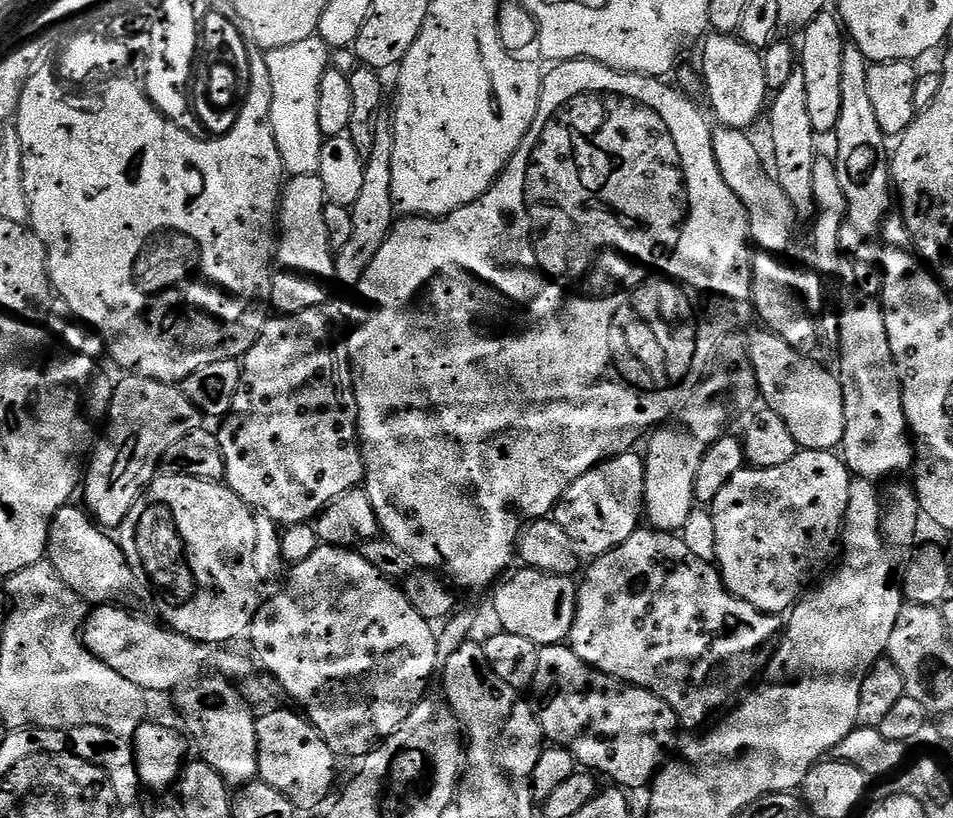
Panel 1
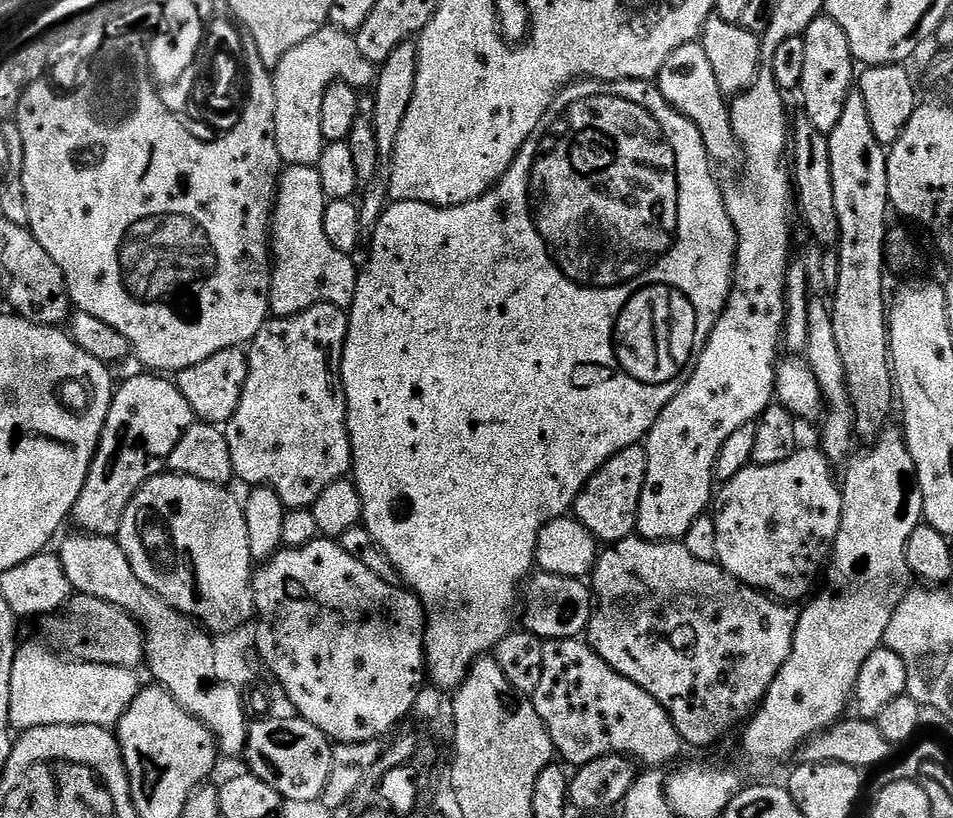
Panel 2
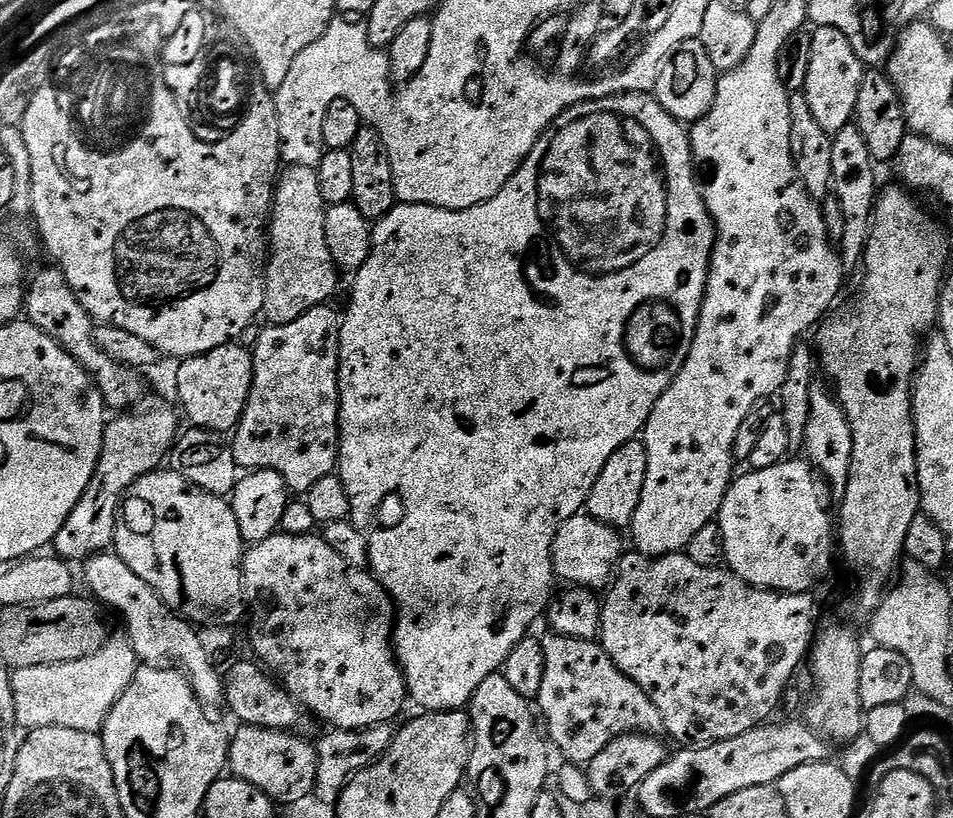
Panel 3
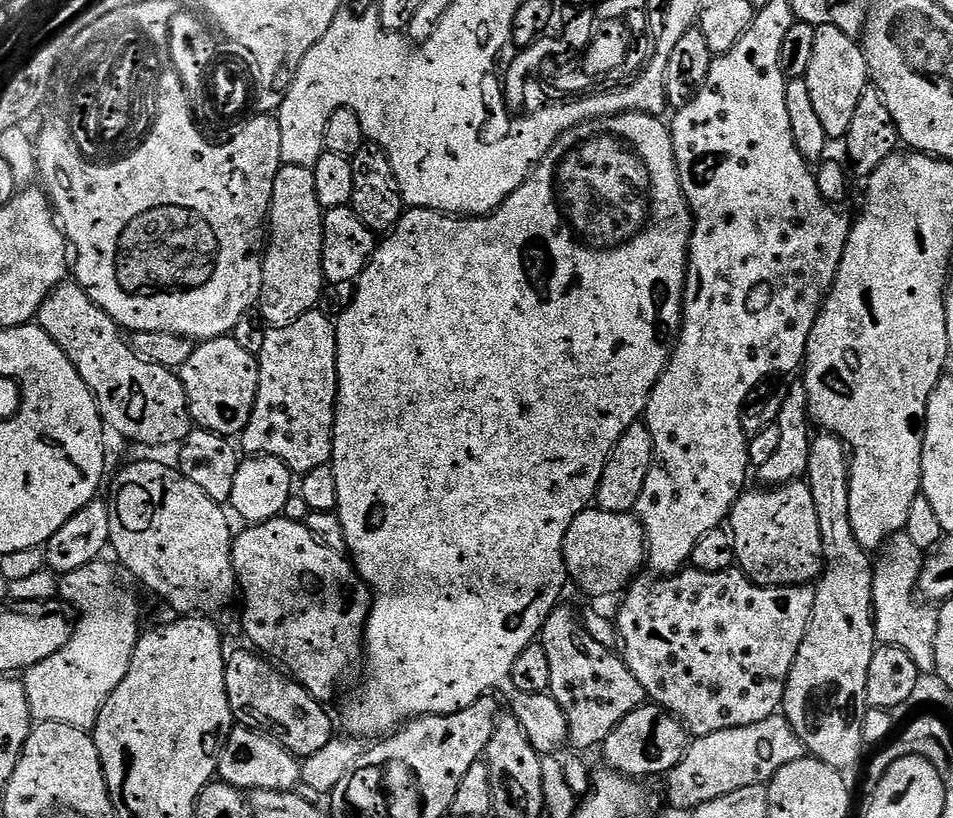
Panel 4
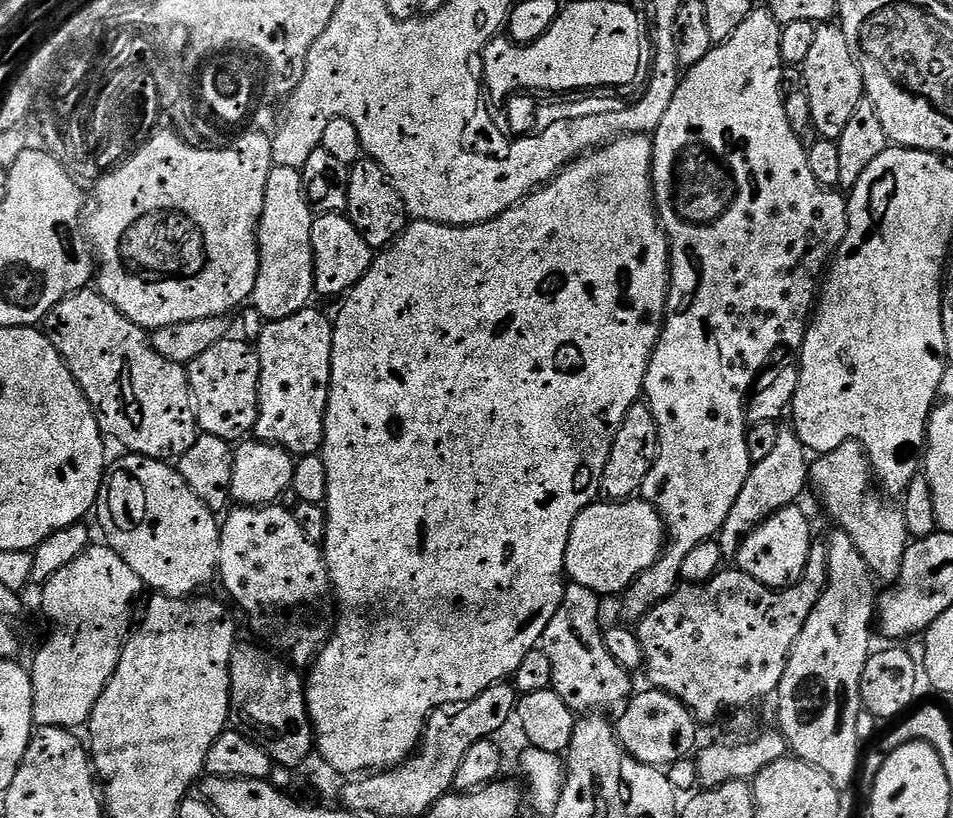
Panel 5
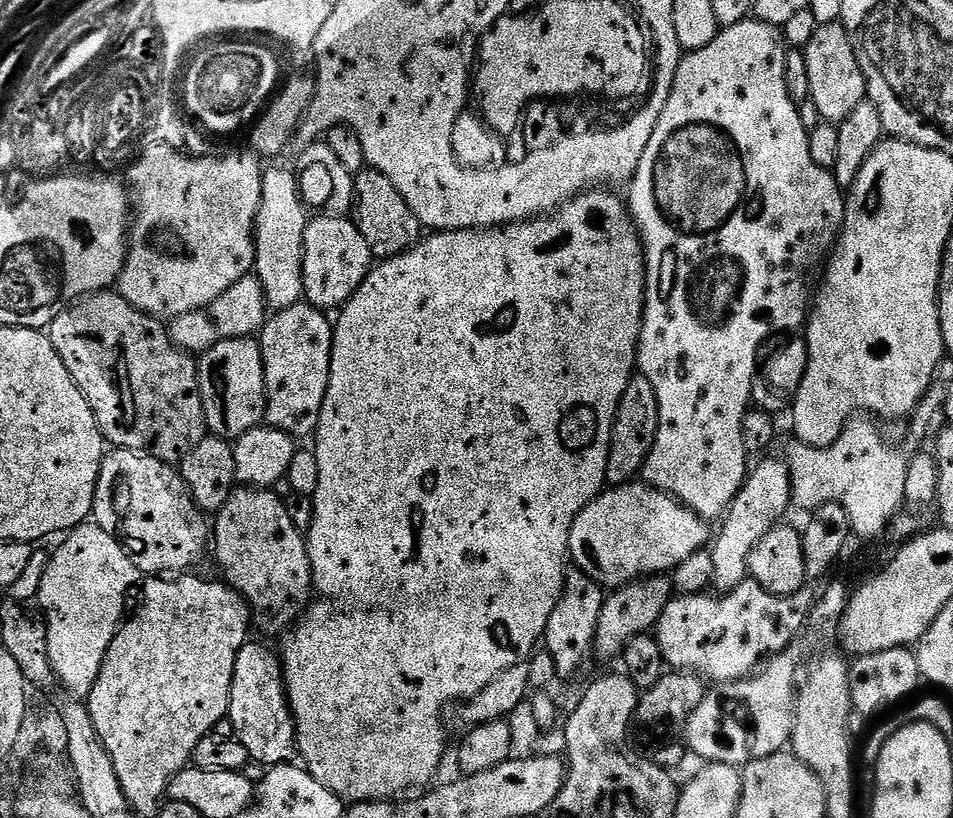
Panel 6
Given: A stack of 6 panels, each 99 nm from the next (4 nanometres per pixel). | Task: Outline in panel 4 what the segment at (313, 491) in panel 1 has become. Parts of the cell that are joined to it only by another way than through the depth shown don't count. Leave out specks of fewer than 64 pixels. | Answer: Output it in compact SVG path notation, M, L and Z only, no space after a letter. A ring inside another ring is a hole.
M313 310L302 314L294 322L290 322L281 328L269 327L268 333L264 336L264 341L258 347L258 359L260 362L260 381L258 382L258 394L254 402L254 410L250 414L250 422L244 427L242 435L239 437L238 444L241 449L245 448L248 456L273 456L282 462L293 474L303 474L314 470L318 466L328 464L332 458L332 431L334 430L334 418L336 417L336 325L333 317L328 317L321 310Z

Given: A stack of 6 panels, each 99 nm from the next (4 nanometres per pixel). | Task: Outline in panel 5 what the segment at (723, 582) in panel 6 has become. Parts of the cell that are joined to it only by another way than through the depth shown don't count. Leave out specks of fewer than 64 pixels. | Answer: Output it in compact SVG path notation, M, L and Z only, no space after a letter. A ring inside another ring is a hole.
M788 426L781 427L775 446L763 460L753 464L746 478L746 486L738 494L730 514L718 533L718 543L725 558L735 557L740 550L740 543L758 527L762 521L783 508L793 507L796 500L810 484L810 452L798 438L798 434Z

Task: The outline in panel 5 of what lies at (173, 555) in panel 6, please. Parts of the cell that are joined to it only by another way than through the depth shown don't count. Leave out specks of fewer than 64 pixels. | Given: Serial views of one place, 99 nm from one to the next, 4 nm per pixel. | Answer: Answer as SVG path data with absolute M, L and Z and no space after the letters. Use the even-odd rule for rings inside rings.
M124 454L116 465L104 473L104 485L96 500L94 516L100 519L107 547L114 549L138 574L138 578L149 589L165 596L191 597L199 593L203 584L215 581L220 566L220 529L217 513L206 505L186 486L179 471L171 463L152 460L149 456Z

